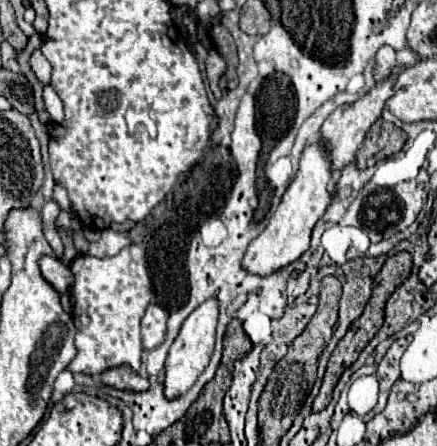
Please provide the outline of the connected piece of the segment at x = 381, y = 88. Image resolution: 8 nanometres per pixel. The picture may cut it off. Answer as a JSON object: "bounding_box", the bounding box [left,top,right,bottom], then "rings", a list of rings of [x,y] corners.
{"bounding_box":[320,71,398,169],"rings":[[[392,71],[384,81],[378,81],[364,97],[360,97],[358,101],[354,103],[348,103],[348,105],[340,105],[334,113],[330,113],[330,117],[324,121],[322,129],[320,129],[320,135],[322,139],[326,141],[328,149],[330,149],[330,161],[332,161],[332,169],[342,169],[346,167],[354,157],[356,157],[356,151],[358,147],[362,145],[368,129],[372,127],[372,123],[380,117],[386,101],[392,97],[394,93],[394,83],[396,83],[396,77],[398,77],[398,71]]]}

